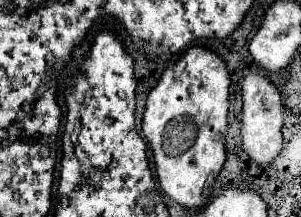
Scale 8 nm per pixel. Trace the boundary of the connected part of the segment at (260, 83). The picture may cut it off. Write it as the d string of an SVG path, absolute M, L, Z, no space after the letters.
M249 73L243 79L243 111L241 111L241 149L257 165L271 165L283 149L281 137L283 101L277 87L259 73Z

